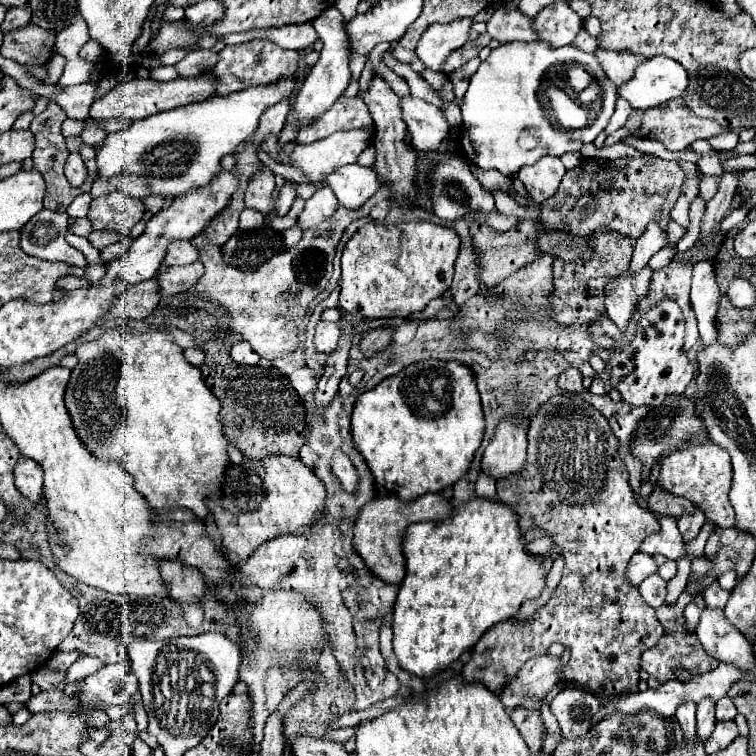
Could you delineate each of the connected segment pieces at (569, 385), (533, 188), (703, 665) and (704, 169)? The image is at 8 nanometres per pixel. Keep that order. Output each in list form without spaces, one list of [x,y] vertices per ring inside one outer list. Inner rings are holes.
[[[568,367],[566,371],[560,373],[558,377],[558,387],[564,391],[574,391],[580,393],[582,391],[582,373],[574,367]]]
[[[542,157],[534,165],[520,169],[516,175],[524,183],[526,191],[536,203],[552,197],[558,191],[558,185],[564,177],[564,165],[558,157]]]
[[[662,605],[656,609],[656,615],[658,615],[658,621],[664,623],[664,637],[658,641],[658,645],[654,649],[648,649],[642,653],[642,669],[648,671],[652,677],[656,677],[660,683],[662,681],[670,681],[674,675],[674,667],[680,667],[680,669],[688,669],[692,675],[698,675],[698,673],[708,673],[712,669],[716,669],[716,661],[712,657],[708,657],[708,653],[702,649],[700,641],[696,635],[690,635],[686,631],[686,625],[684,625],[684,619],[676,619],[674,617],[674,611],[672,607],[668,605]]]
[[[699,139],[692,143],[692,149],[700,155],[698,159],[698,169],[702,175],[722,175],[722,167],[720,167],[720,157],[716,157],[718,153],[712,151],[712,147],[708,145],[707,140]]]

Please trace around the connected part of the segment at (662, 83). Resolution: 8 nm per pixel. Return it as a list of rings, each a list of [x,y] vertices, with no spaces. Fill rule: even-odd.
[[[652,57],[652,59],[644,61],[642,65],[638,65],[634,75],[618,87],[618,97],[626,99],[632,109],[648,109],[658,103],[666,103],[670,99],[680,97],[684,93],[686,85],[688,85],[688,73],[678,61],[674,61],[670,57]]]

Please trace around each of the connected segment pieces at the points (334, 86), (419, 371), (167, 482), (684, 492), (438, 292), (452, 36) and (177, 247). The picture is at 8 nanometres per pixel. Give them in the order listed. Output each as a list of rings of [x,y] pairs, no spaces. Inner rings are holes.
[[[332,7],[328,11],[324,11],[316,21],[312,21],[318,37],[322,39],[324,47],[320,51],[320,61],[310,69],[310,73],[304,79],[304,85],[296,97],[296,103],[292,105],[292,111],[288,115],[286,127],[282,129],[278,141],[290,143],[296,139],[296,131],[300,125],[306,125],[310,121],[314,121],[316,117],[320,117],[326,109],[330,109],[330,105],[344,93],[344,89],[350,83],[350,69],[348,69],[348,61],[350,61],[350,41],[348,41],[348,33],[346,33],[346,21],[342,17],[342,13]]]
[[[426,359],[412,363],[398,375],[384,379],[374,389],[362,393],[354,403],[352,437],[358,451],[364,455],[374,479],[386,491],[402,497],[416,497],[422,491],[438,493],[454,485],[468,471],[474,451],[480,447],[484,433],[484,415],[480,409],[480,395],[476,389],[474,373],[458,361]]]
[[[124,327],[108,329],[98,339],[80,345],[76,357],[78,365],[72,369],[64,401],[84,445],[96,457],[122,465],[150,507],[186,507],[204,521],[208,517],[204,499],[212,491],[214,481],[222,481],[230,459],[226,453],[228,441],[218,421],[220,403],[204,385],[200,369],[186,361],[184,349],[172,341],[170,333],[154,329],[144,333],[132,333]]]
[[[706,441],[706,443],[700,443],[700,445],[694,445],[694,447],[688,447],[688,449],[680,449],[680,451],[674,451],[670,455],[666,455],[660,463],[660,475],[658,475],[658,485],[674,495],[682,495],[686,499],[690,499],[694,505],[698,505],[704,513],[706,513],[706,519],[714,525],[720,525],[720,527],[734,527],[734,509],[730,505],[730,499],[728,499],[728,493],[730,493],[730,481],[732,481],[732,465],[730,465],[730,455],[726,449],[722,449],[720,445],[716,447],[714,441]]]
[[[408,221],[396,225],[378,225],[366,223],[362,225],[346,243],[342,251],[342,277],[340,277],[340,307],[356,317],[366,319],[390,319],[402,317],[406,319],[410,313],[422,311],[428,301],[442,297],[442,293],[450,287],[454,275],[454,261],[458,257],[460,237],[448,225],[436,225],[428,221]]]
[[[456,19],[452,23],[446,23],[446,25],[430,25],[424,35],[420,37],[418,45],[416,45],[416,55],[418,59],[414,59],[410,63],[410,67],[420,73],[422,69],[432,69],[432,71],[440,71],[442,63],[446,61],[446,57],[454,51],[454,49],[460,49],[466,41],[468,41],[468,33],[470,33],[470,25],[472,25],[472,19]]]
[[[176,239],[176,241],[168,243],[168,249],[166,249],[162,265],[164,267],[170,267],[170,265],[188,265],[192,261],[198,261],[196,247],[190,241]]]

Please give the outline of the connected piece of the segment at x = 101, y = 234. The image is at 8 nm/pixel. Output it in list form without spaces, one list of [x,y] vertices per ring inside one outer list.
[[[92,231],[90,235],[88,235],[88,239],[90,239],[90,243],[96,247],[96,249],[104,249],[104,247],[108,247],[108,245],[112,245],[112,243],[118,243],[120,239],[124,239],[120,233],[112,233],[112,231]]]

